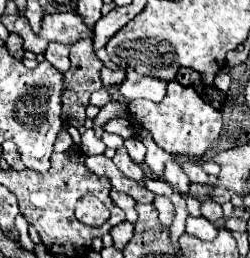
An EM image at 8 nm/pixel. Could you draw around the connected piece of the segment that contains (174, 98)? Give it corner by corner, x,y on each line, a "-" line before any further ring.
169,81
169,93
165,101
153,103
153,101
131,101
129,103
131,119
147,129
153,135
153,141
167,153
181,155
181,157
203,157
209,145
219,137
221,133
221,113
207,105
193,87
183,87
177,81

